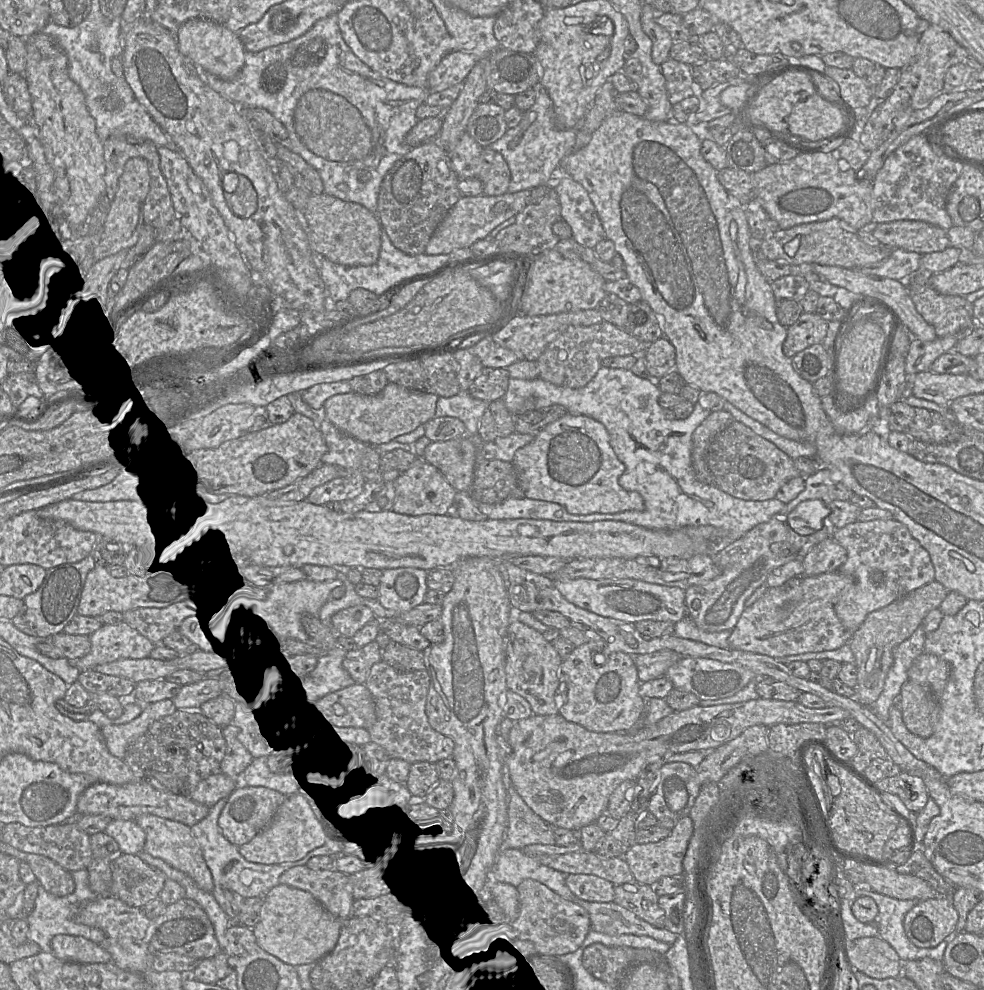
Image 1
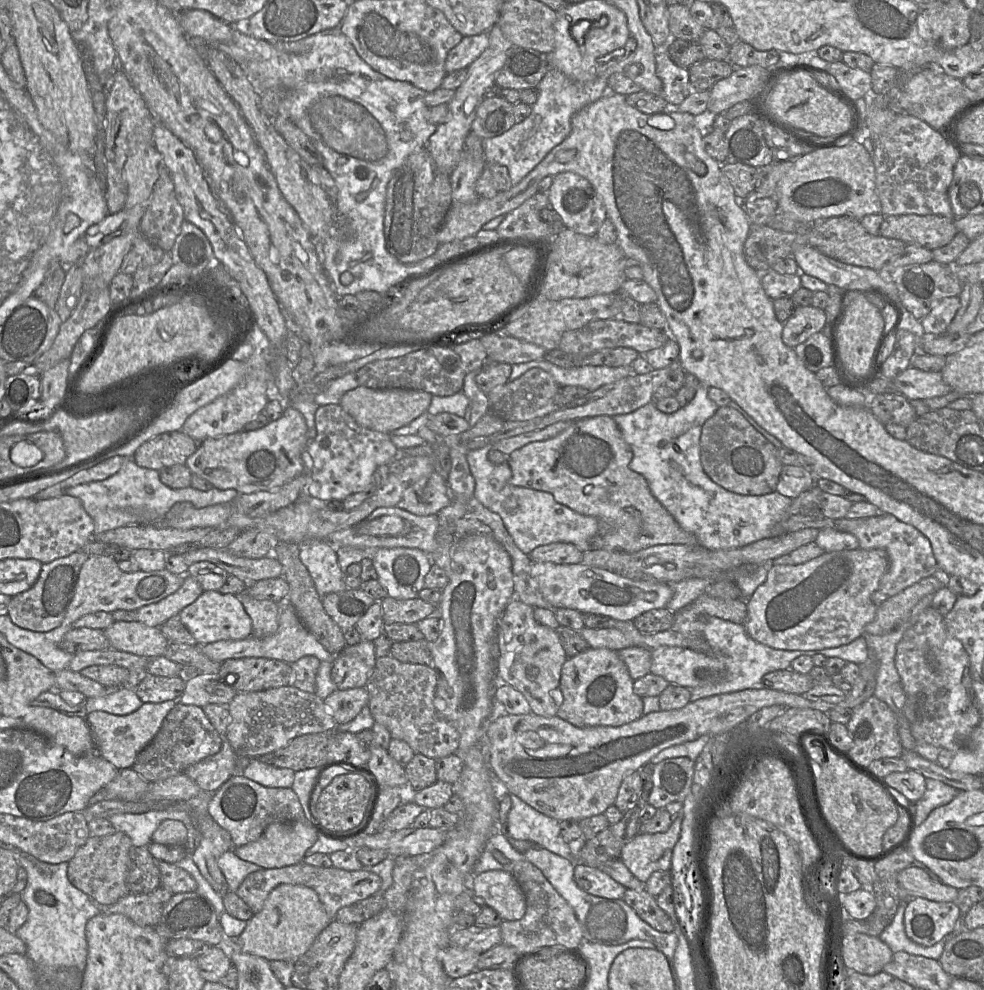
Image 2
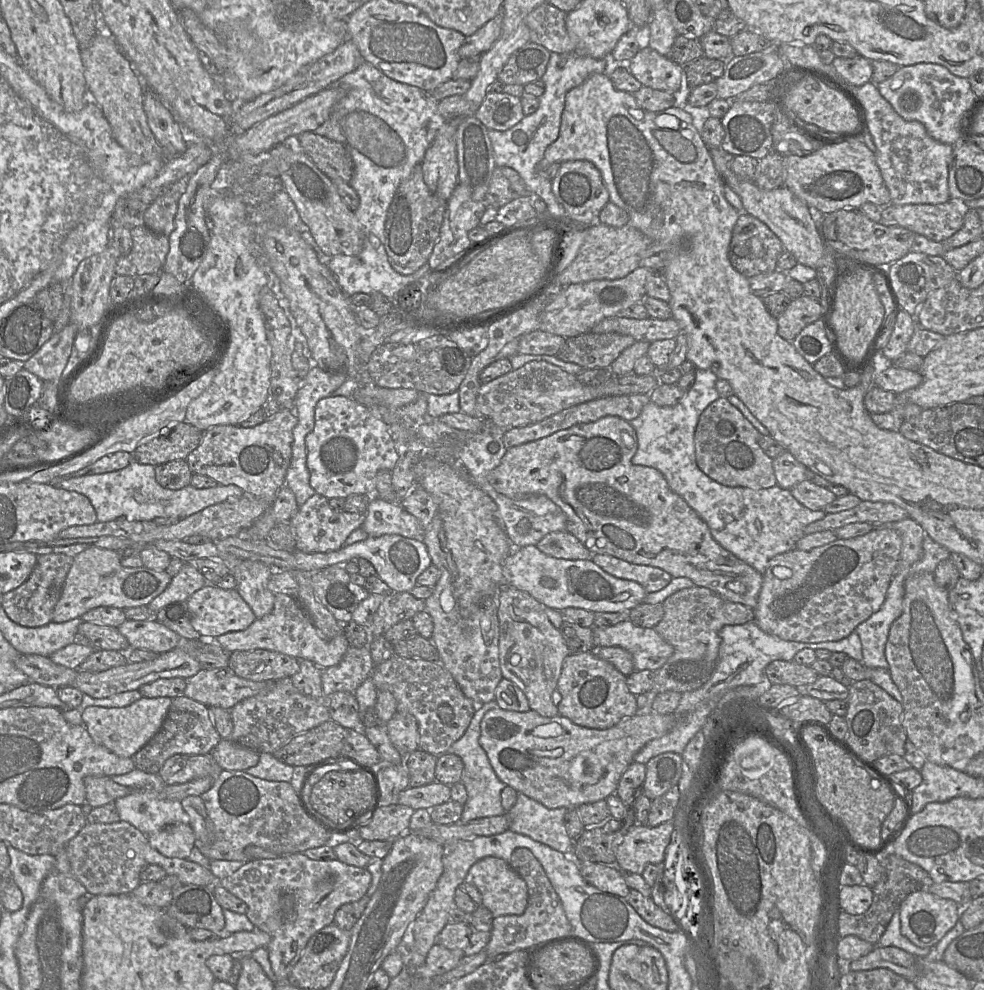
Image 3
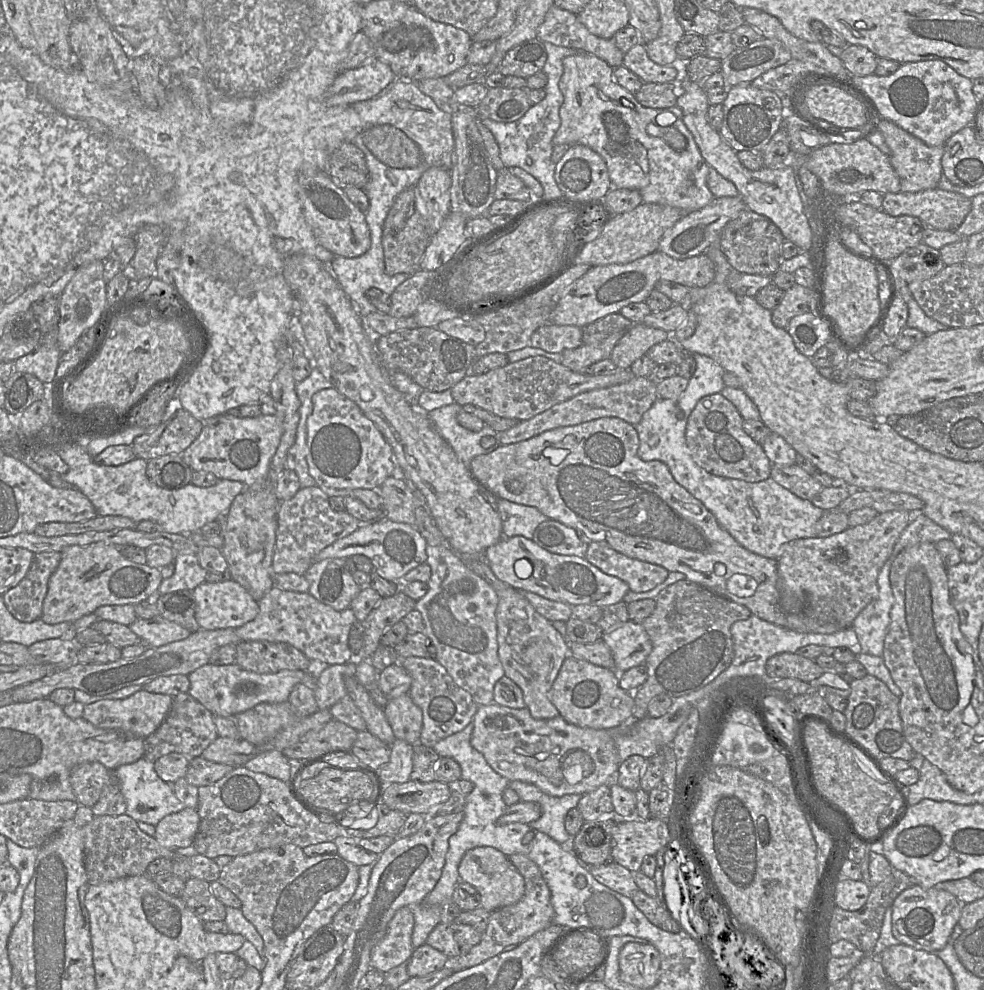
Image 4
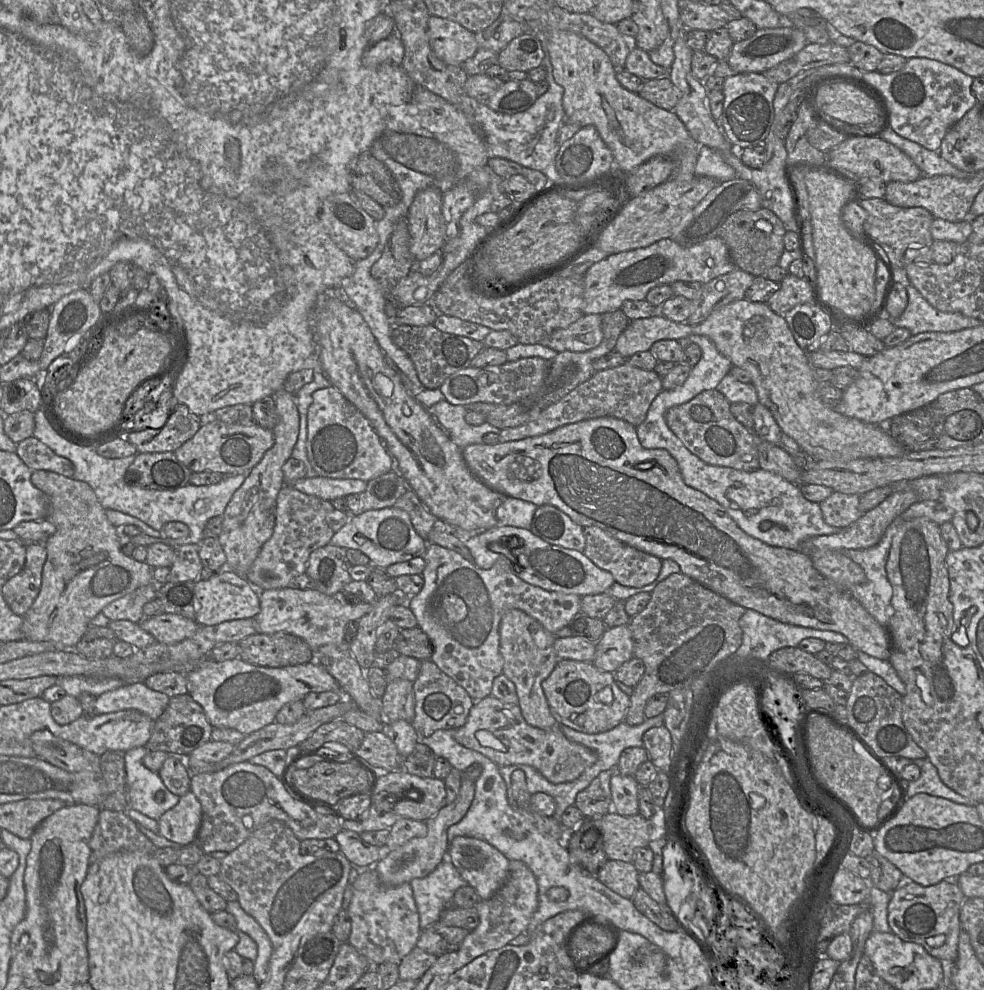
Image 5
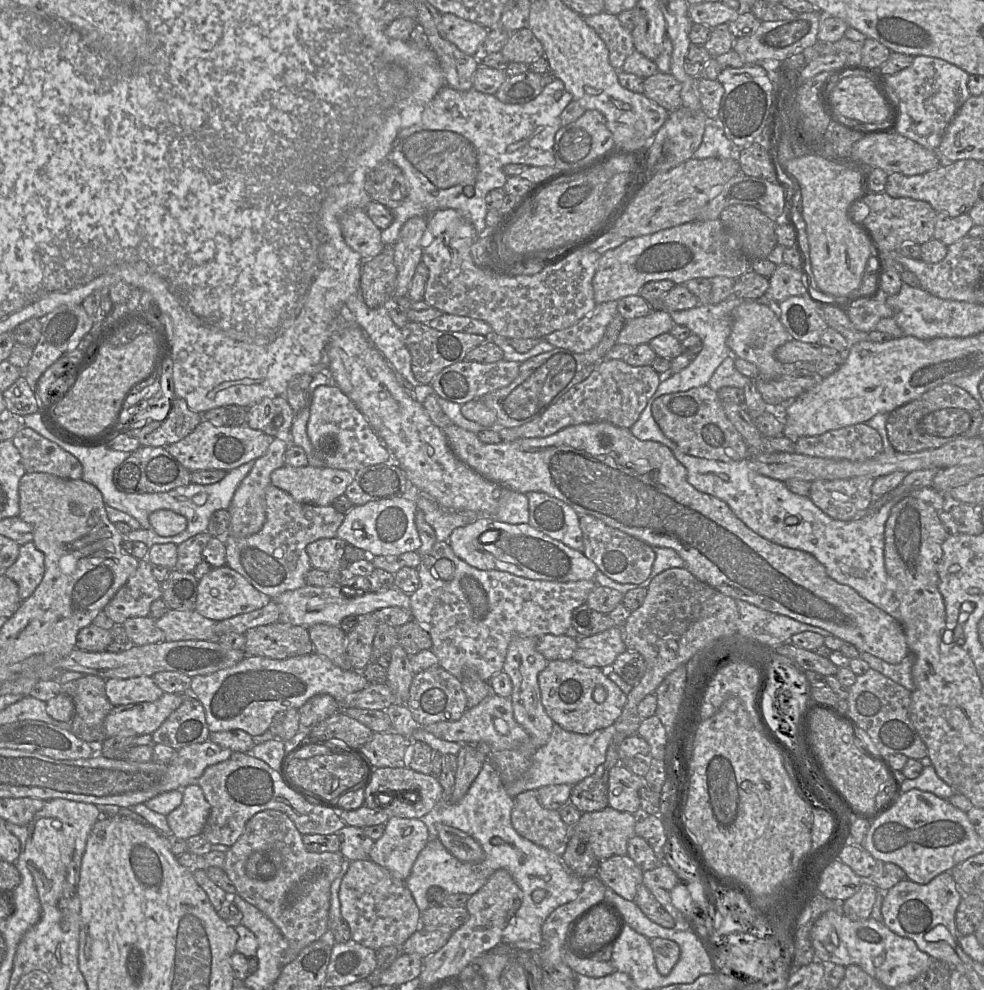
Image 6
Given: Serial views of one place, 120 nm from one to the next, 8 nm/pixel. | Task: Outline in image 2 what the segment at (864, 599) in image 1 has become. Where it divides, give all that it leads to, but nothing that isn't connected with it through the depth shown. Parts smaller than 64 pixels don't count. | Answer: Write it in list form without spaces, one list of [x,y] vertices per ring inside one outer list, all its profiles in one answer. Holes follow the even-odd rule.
[[[880,513],[878,516],[866,518],[842,518],[834,520],[833,528],[841,532],[853,534],[858,539],[859,547],[862,549],[883,549],[887,552],[889,559],[888,569],[882,576],[878,589],[872,594],[871,597],[873,603],[877,606],[879,606],[886,599],[900,593],[904,589],[919,582],[923,578],[937,575],[937,571],[939,572],[939,568],[932,550],[932,546],[928,538],[914,526],[900,521],[894,515]]]

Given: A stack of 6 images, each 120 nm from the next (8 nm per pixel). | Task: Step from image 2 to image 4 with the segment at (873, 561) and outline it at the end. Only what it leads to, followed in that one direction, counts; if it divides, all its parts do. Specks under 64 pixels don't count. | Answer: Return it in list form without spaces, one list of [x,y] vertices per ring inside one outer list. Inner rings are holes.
[[[905,510],[878,513],[866,524],[828,537],[787,543],[777,558],[778,589],[782,610],[804,615],[805,627],[796,631],[832,634],[850,628],[858,614],[877,598],[879,572],[911,520],[912,513]]]

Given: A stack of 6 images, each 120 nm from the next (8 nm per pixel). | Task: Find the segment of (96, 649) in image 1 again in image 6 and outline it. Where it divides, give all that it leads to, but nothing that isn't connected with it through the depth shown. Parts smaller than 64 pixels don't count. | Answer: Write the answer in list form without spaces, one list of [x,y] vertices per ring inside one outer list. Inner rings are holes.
[[[169,609],[165,615],[155,620],[155,624],[164,633],[166,641],[218,641],[215,634],[217,622],[203,617],[195,609]]]

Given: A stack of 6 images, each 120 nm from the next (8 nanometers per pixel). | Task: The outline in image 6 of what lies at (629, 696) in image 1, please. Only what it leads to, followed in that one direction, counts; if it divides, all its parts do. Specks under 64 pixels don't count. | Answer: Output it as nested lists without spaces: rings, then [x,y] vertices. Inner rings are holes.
[[[574,660],[548,661],[538,675],[538,683],[547,714],[555,724],[573,733],[588,735],[614,725],[627,703],[627,695],[610,680],[607,670],[586,667]],[[598,687],[606,693],[602,703],[597,703],[593,698],[594,690]]]

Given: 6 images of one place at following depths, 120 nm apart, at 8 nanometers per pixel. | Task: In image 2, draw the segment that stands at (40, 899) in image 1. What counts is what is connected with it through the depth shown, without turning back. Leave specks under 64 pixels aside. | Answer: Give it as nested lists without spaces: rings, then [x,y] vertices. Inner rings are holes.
[[[22,853],[18,854],[18,863],[27,872],[27,885],[21,896],[29,912],[27,921],[14,934],[26,944],[26,957],[37,968],[74,968],[83,972],[87,962],[87,922],[109,905],[100,905],[69,881],[67,862],[50,864]],[[38,891],[54,896],[55,905],[39,904],[35,899]]]

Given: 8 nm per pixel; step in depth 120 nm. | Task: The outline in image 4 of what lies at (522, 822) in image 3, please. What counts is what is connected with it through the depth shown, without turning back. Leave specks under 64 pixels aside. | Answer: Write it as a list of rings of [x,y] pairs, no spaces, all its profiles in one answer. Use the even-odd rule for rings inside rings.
[[[513,781],[510,787],[517,792],[520,801],[535,802],[540,805],[542,810],[540,818],[529,823],[532,830],[547,834],[559,844],[569,844],[571,836],[565,828],[565,817],[571,809],[577,807],[581,795],[550,796],[540,789],[532,790],[530,786],[521,781]]]

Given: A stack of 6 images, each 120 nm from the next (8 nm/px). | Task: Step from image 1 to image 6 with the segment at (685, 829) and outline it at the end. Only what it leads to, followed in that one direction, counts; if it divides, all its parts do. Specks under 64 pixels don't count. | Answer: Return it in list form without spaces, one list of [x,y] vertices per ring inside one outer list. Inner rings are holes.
[[[608,806],[600,811],[582,813],[573,828],[587,833],[593,853],[602,861],[615,855],[627,855],[628,841],[636,835],[635,824],[635,815],[629,812],[620,812]]]

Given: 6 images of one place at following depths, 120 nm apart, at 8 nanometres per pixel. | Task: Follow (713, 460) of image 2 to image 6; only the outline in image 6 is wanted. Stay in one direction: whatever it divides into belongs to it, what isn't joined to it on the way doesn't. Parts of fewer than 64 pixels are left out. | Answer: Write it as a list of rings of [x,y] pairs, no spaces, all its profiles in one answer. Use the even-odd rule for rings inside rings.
[[[709,385],[658,397],[652,404],[652,414],[663,434],[685,454],[724,462],[750,458],[750,448],[726,416],[718,393]]]

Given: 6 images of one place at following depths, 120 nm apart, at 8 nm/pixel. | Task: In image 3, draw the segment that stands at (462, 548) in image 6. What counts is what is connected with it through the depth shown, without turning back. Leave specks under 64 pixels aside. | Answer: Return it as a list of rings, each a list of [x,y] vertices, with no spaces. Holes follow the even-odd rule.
[[[529,545],[522,548],[515,548],[505,560],[503,566],[503,575],[506,585],[524,591],[540,602],[547,608],[562,611],[566,608],[581,608],[598,612],[623,612],[630,611],[637,605],[644,603],[647,595],[645,589],[637,582],[621,579],[605,572],[601,567],[596,565],[591,559],[589,560],[566,560],[558,559],[542,553],[537,546]],[[544,578],[550,578],[555,581],[555,587],[548,589],[542,585]]]

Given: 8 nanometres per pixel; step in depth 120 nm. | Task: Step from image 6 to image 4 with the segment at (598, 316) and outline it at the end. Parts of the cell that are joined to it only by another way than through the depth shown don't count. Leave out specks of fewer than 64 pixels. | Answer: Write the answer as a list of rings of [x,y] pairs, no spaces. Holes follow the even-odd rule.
[[[553,323],[539,327],[530,337],[529,346],[550,353],[563,353],[582,344],[582,328],[573,325],[558,326]]]

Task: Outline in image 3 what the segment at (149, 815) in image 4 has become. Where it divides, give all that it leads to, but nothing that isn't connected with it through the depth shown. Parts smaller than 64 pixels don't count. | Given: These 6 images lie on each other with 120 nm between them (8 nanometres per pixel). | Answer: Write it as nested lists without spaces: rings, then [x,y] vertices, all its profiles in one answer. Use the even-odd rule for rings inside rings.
[[[134,768],[127,774],[115,775],[111,778],[115,783],[133,789],[132,793],[116,799],[114,803],[120,820],[130,823],[144,835],[152,835],[173,823],[190,824],[190,817],[179,801],[159,799],[159,794],[166,784],[158,774],[146,773]]]

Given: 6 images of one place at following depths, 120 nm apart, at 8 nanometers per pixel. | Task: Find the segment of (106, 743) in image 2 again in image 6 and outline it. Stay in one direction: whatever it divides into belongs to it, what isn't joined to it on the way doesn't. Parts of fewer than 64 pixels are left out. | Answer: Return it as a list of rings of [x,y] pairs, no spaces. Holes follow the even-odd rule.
[[[140,676],[128,679],[110,678],[105,680],[105,692],[114,706],[154,702],[164,693],[152,677]]]

